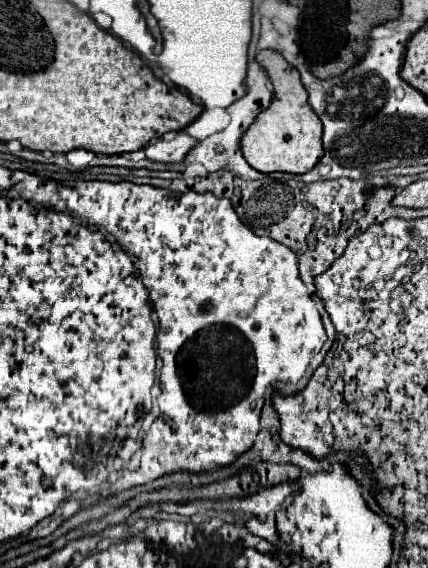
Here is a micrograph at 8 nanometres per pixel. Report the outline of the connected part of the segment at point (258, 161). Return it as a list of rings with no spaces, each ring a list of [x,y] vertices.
[[[262,50],[256,60],[266,68],[274,84],[274,102],[258,114],[254,124],[242,136],[242,152],[252,168],[258,172],[292,172],[306,174],[324,156],[322,122],[308,106],[308,92],[300,80],[300,72],[286,62],[276,50]]]

